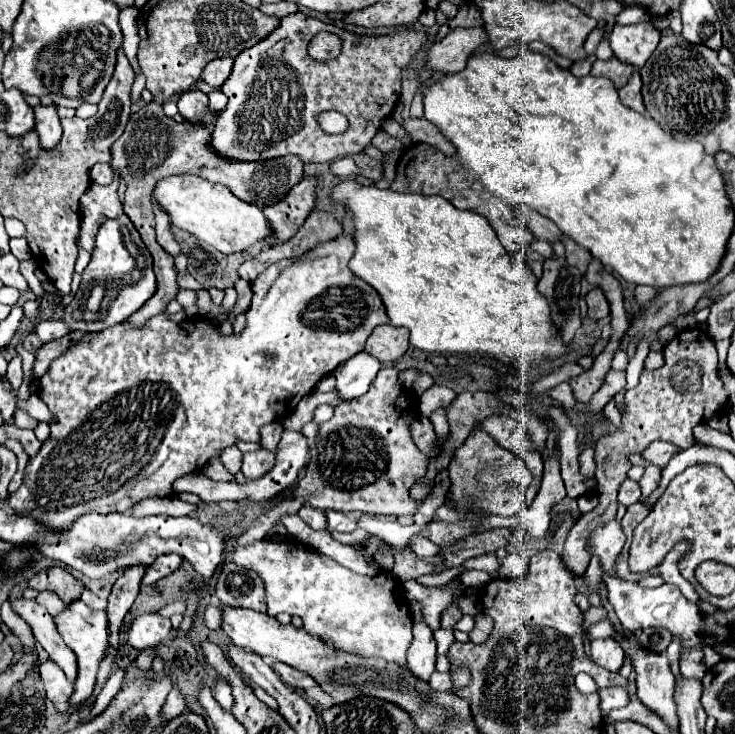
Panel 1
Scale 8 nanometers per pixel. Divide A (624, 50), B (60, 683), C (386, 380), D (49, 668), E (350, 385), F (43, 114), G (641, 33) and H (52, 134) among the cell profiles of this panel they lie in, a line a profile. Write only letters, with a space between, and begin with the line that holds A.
A G
B D
C
E
F H

